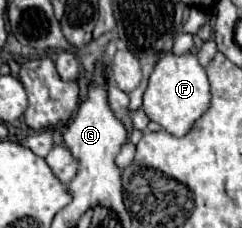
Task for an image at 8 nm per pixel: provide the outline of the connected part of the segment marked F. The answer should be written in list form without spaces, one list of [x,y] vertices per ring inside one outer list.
[[[167,53],[153,69],[149,77],[149,87],[143,95],[143,111],[147,117],[155,123],[159,123],[167,133],[175,137],[187,135],[197,119],[209,109],[211,93],[209,93],[209,81],[205,75],[205,69],[199,65],[195,53],[187,55],[173,55]]]

